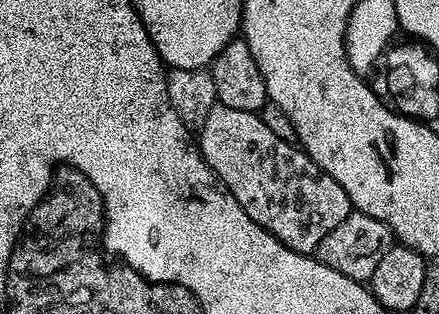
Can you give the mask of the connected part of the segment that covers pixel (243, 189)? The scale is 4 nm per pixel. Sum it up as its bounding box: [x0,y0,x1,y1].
[197,102,353,254]

